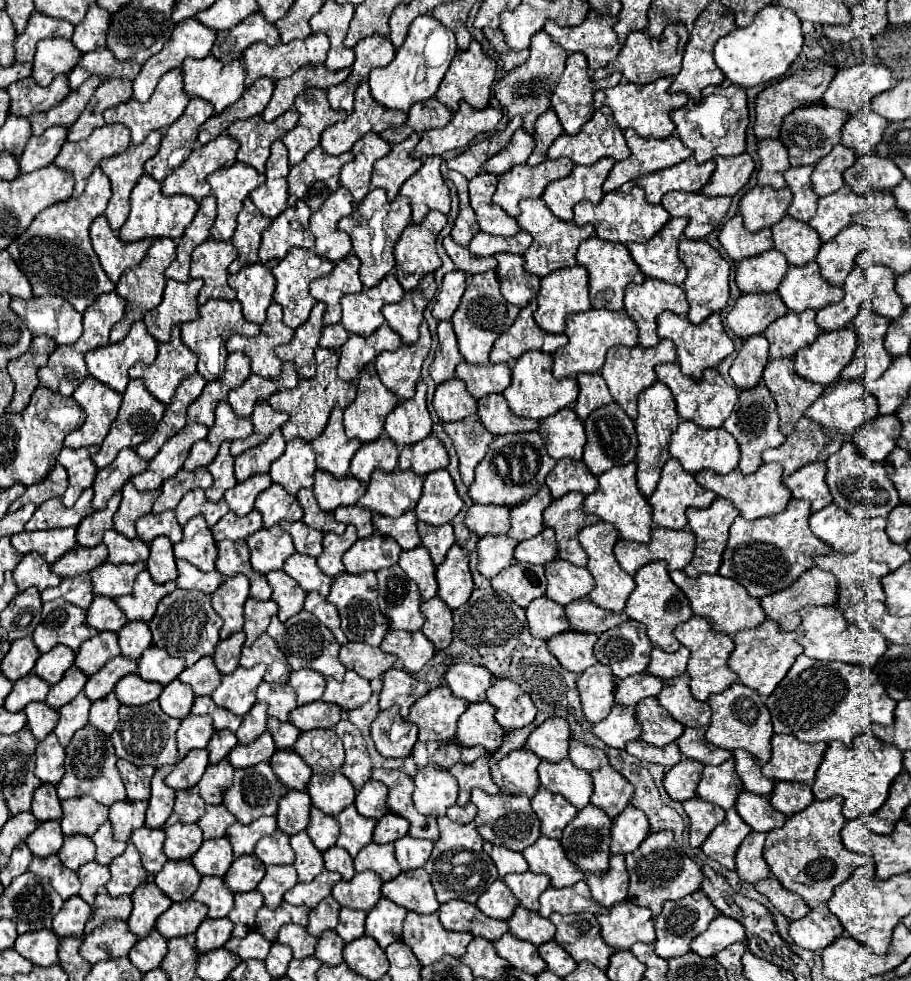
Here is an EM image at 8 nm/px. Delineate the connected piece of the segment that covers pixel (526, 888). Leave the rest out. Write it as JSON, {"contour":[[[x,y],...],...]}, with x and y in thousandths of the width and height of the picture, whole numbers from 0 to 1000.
{"contour":[[[580,887],[573,891],[553,893],[553,901],[571,917],[571,924],[588,930],[591,928],[591,915],[604,903],[604,895],[599,891],[586,891]]]}

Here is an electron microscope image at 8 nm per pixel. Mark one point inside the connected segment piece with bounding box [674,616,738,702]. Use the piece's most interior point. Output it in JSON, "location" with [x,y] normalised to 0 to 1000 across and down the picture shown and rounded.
{"location":[778,663]}

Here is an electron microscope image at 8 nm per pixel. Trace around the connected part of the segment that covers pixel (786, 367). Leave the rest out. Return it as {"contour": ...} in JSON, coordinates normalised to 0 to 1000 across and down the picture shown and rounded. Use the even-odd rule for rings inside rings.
{"contour":[[[869,365],[845,367],[839,375],[839,391],[852,408],[856,438],[863,444],[872,438],[874,428],[883,424],[883,418],[889,416],[905,398],[905,393],[878,385],[872,377]]]}

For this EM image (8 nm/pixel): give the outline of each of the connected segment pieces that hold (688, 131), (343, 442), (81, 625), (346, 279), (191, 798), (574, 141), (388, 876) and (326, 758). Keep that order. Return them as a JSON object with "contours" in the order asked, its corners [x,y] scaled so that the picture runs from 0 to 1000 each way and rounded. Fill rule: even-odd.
{"contours":[[[[806,86],[799,88],[777,88],[771,94],[768,104],[755,104],[735,114],[742,126],[742,137],[762,157],[764,165],[775,165],[786,159],[810,159],[819,153],[819,130],[823,124],[819,92]]],[[[373,416],[364,418],[358,438],[349,446],[345,446],[340,453],[347,461],[349,477],[367,483],[369,487],[375,487],[375,485],[382,483],[384,467],[395,457],[395,451],[391,446],[384,449],[378,442],[375,418]]],[[[72,612],[50,614],[46,622],[46,632],[37,642],[37,654],[42,663],[48,667],[59,659],[70,656],[86,665],[92,652],[105,648],[105,642],[101,642],[92,630],[94,622],[88,622]]],[[[382,259],[367,271],[362,279],[340,290],[340,300],[347,306],[358,308],[358,318],[356,318],[358,332],[373,328],[373,304],[397,296],[397,287],[393,283],[393,271],[395,265],[389,259]]],[[[215,801],[206,803],[206,805],[195,805],[193,809],[195,809],[195,813],[191,820],[191,828],[182,836],[182,842],[189,842],[193,838],[217,838],[217,834],[224,830],[226,820],[220,813]]],[[[661,108],[652,114],[652,118],[639,128],[634,137],[617,137],[608,143],[608,147],[602,151],[602,161],[610,163],[615,159],[626,161],[630,167],[648,169],[663,159],[685,163],[692,159],[692,153],[687,149],[683,133],[676,128],[672,120],[672,112],[667,112],[667,108]],[[663,133],[672,133],[672,147],[667,149],[659,141]]],[[[406,858],[404,862],[400,862],[393,873],[389,875],[389,885],[393,889],[400,889],[400,887],[408,887],[413,889],[422,899],[435,895],[439,891],[439,883],[432,875],[432,860],[411,860]]],[[[364,742],[332,746],[323,758],[323,765],[345,789],[371,787],[378,779],[378,760]]]]}

